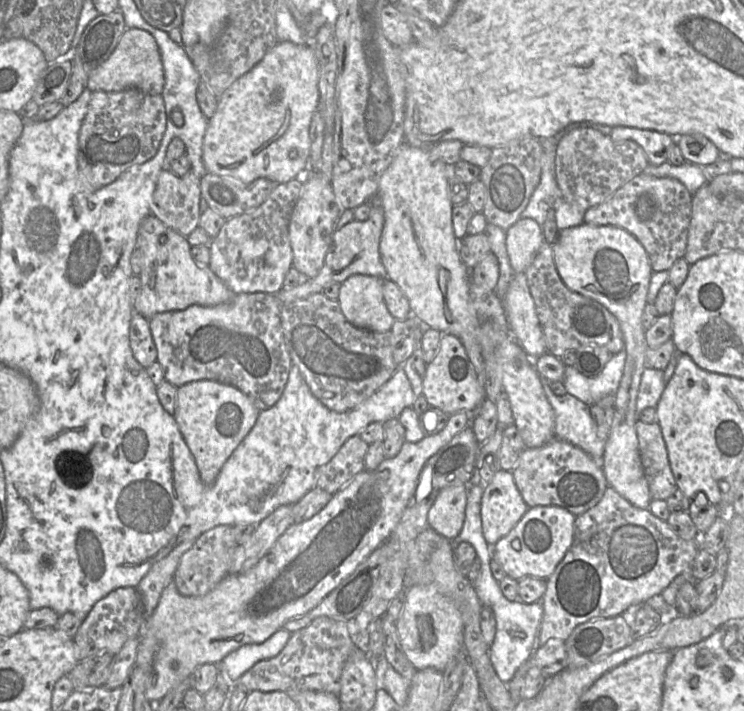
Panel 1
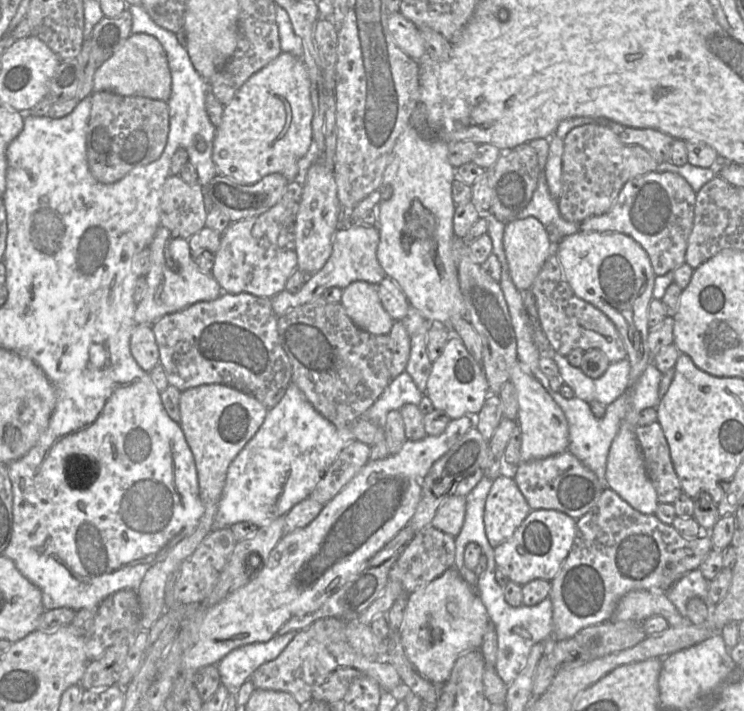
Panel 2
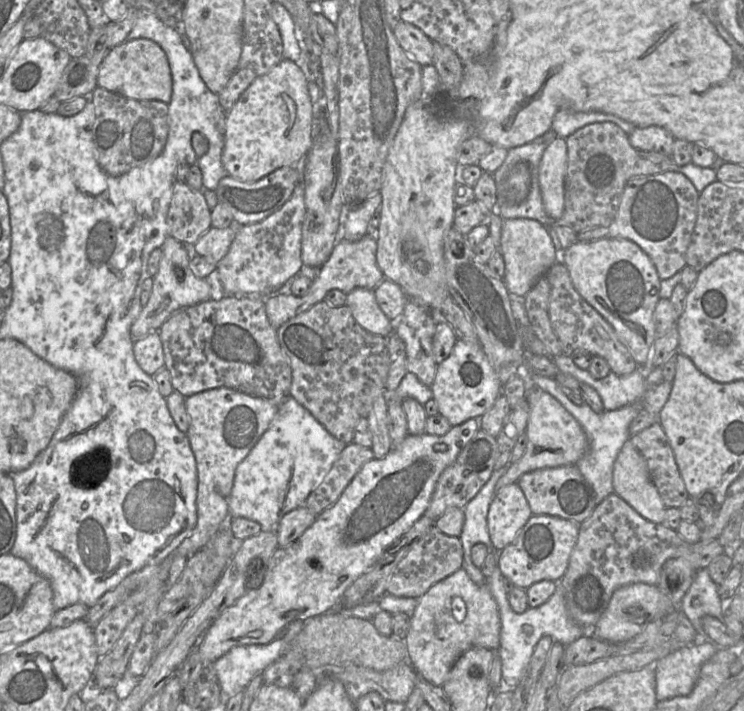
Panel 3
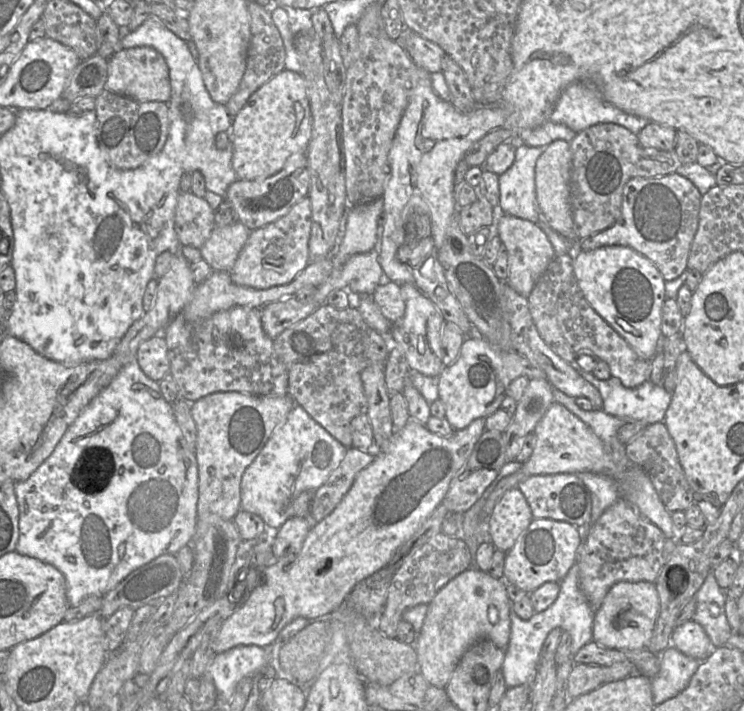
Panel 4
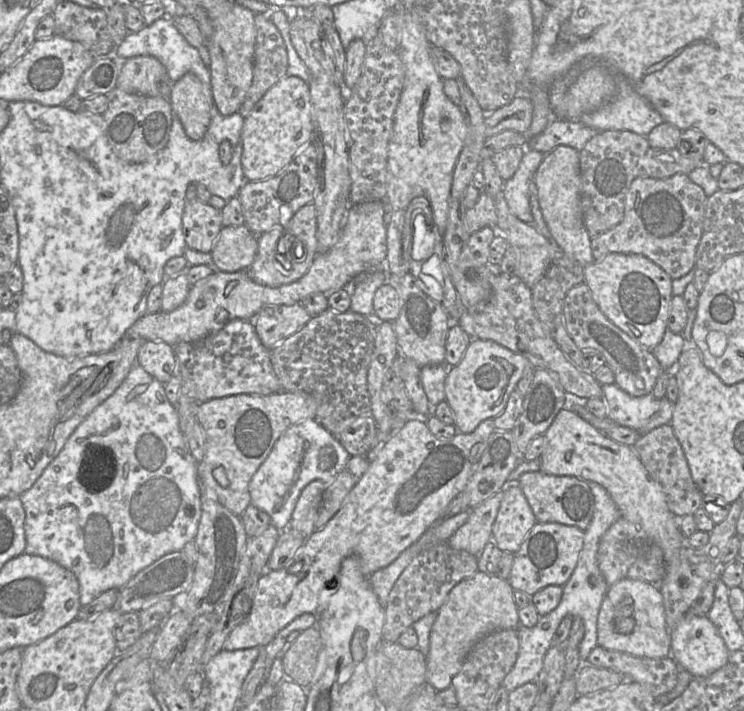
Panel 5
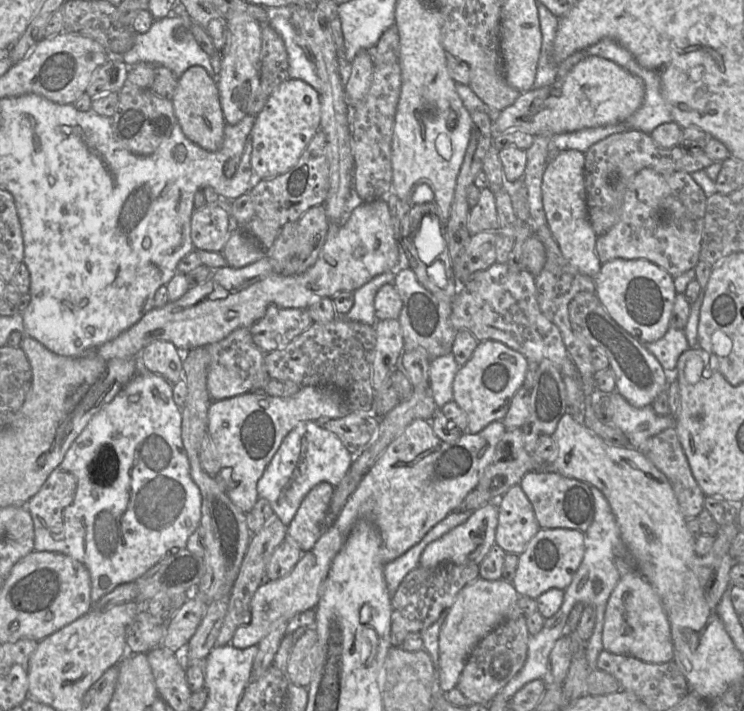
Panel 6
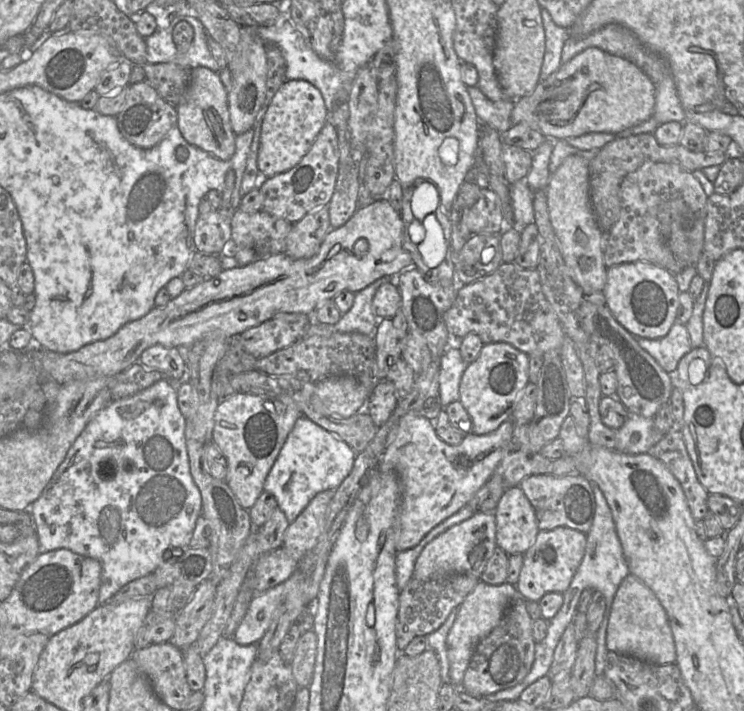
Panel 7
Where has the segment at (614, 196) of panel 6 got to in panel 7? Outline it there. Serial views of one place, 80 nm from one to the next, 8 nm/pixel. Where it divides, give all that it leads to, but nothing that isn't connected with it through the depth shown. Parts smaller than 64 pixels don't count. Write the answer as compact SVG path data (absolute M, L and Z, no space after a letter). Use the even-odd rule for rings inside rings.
M652 133L619 138L605 144L588 164L590 200L599 229L601 232L605 232L615 224L620 213L621 182L628 174L636 171L643 163L648 161L675 163L693 172L714 165L721 166L728 156L725 153L693 152L680 144L661 146Z

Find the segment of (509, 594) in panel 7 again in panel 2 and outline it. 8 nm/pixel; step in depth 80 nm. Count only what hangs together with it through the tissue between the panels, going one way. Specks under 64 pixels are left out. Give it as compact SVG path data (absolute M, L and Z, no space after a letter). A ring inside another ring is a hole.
M455 567L425 586L407 594L400 638L407 657L425 678L439 687L450 676L456 659L463 653L480 649L490 624L486 607Z

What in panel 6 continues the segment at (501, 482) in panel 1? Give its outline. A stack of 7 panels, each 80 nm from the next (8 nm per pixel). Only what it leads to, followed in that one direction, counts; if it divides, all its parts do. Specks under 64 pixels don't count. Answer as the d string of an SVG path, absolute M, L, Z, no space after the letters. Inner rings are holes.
M519 484L510 487L499 499L495 543L505 553L521 554L540 529L532 504Z

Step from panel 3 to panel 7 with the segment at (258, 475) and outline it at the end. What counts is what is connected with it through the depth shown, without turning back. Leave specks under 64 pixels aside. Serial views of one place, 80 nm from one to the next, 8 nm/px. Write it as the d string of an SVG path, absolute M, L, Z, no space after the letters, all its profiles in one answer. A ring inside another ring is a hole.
M301 416L290 431L280 453L264 482L263 489L271 493L278 508L285 514L289 524L305 509L313 497L325 490L335 490L350 474L357 453L342 439L332 435L310 419Z

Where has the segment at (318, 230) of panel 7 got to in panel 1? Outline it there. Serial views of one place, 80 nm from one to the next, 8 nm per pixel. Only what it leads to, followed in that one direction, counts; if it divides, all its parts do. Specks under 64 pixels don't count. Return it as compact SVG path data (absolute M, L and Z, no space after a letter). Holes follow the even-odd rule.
M296 176L286 183L274 186L266 200L250 212L234 216L225 221L218 235L208 244L210 270L234 293L263 292L275 295L283 286L286 273L292 267L292 249L288 236L288 225L292 210L300 196L303 176Z

